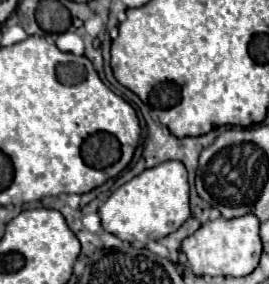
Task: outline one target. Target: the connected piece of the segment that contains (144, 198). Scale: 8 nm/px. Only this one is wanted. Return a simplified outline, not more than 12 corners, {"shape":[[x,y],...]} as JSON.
{"shape":[[169,160],[99,208],[125,242],[161,240],[189,218],[187,168]]}

